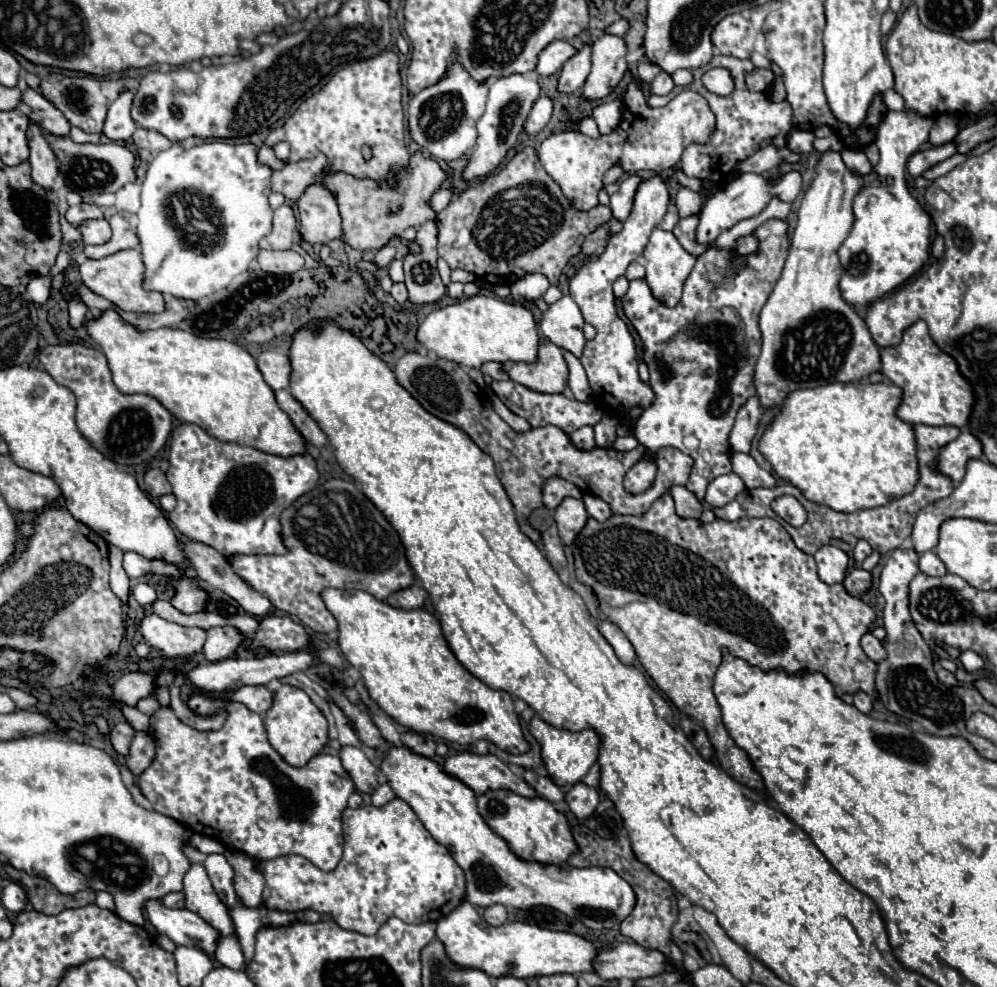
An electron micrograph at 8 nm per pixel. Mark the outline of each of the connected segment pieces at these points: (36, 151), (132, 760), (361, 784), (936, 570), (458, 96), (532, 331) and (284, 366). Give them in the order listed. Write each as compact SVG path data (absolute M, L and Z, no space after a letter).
M32 120L28 130L30 140L30 164L32 164L32 180L50 190L54 184L54 178L58 176L58 162L54 152L50 150L48 142L42 136L42 124Z
M136 732L130 754L126 756L126 764L132 770L134 778L138 778L154 758L154 738L148 732Z
M342 746L340 748L340 760L346 772L350 774L352 782L356 784L358 792L372 792L380 784L378 768L370 762L370 758L356 746Z
M924 552L924 554L920 554L920 572L928 574L928 576L944 576L946 566L934 552Z
M458 62L450 64L446 76L442 76L438 84L432 84L430 88L424 88L412 96L408 104L408 126L412 138L436 160L450 162L468 156L476 144L476 122L486 108L486 96L488 82L474 80Z
M476 294L450 306L432 310L416 330L416 340L436 356L460 366L480 368L484 362L534 362L538 356L538 332L534 316L522 304L510 304Z
M264 350L256 358L258 370L262 372L266 384L272 390L288 388L290 384L290 360L284 352L274 352L274 350Z

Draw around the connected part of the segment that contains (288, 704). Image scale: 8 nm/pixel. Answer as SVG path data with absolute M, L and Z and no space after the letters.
M282 684L272 698L272 706L264 714L264 726L272 748L292 766L304 766L312 756L320 754L328 742L328 724L318 706L302 688Z

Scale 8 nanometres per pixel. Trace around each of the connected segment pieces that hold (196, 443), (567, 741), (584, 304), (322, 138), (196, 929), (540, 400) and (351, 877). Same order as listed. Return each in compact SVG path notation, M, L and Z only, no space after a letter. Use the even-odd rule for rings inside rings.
M180 424L172 430L170 438L170 468L166 478L172 486L172 494L176 496L176 508L168 514L168 520L188 538L196 542L204 542L216 548L222 556L234 554L284 554L286 548L280 536L280 514L288 508L296 498L306 494L316 486L320 474L316 468L316 460L306 454L296 456L274 456L262 450L240 446L234 442L220 442L214 436L206 434L196 424Z
M534 716L530 722L530 734L536 738L536 742L542 748L542 762L548 770L548 776L558 784L558 786L574 786L576 782L582 782L584 776L588 774L590 766L598 758L598 736L594 730L582 730L582 732L568 732L568 730L558 730L550 724L546 724L542 718Z
M652 176L644 180L638 186L636 198L634 198L634 208L624 222L624 228L610 236L604 252L596 258L596 262L588 262L582 266L574 278L570 278L570 296L574 302L580 306L582 316L588 324L596 328L596 338L588 340L580 362L586 370L590 388L594 392L596 404L606 404L606 410L612 414L618 414L622 418L628 418L630 422L636 422L638 416L654 402L654 390L650 388L648 382L642 382L638 376L638 360L636 360L636 344L634 338L626 326L626 322L618 316L616 310L616 298L612 294L612 284L616 278L620 278L628 264L640 258L644 246L648 244L650 232L662 222L666 210L668 210L670 194L662 178Z
M382 52L382 54L372 56L372 58L368 58L368 60L360 60L360 62L342 65L332 73L328 84L324 84L324 86L322 86L316 94L312 94L310 98L302 100L302 104L300 104L300 106L296 108L296 112L284 122L282 128L276 128L276 130L270 132L270 136L266 138L266 146L274 146L276 142L286 140L286 142L290 144L290 148L292 148L292 150L290 150L290 162L308 160L308 158L314 158L318 152L322 152L322 154L328 156L328 160L330 160L330 170L332 170L332 172L346 172L346 174L352 174L352 176L356 176L356 178L372 178L372 180L380 182L382 186L388 186L388 178L394 178L400 168L406 168L408 158L410 158L410 154L408 154L408 150L406 150L406 144L404 144L404 114L402 114L402 102L400 102L400 98L402 98L402 80L400 80L400 60L398 60L398 54L396 54L396 52ZM364 144L372 146L372 160L368 160L368 162L362 158L362 146L364 146Z
M158 900L146 902L146 912L148 920L154 924L158 934L168 936L174 944L194 946L204 950L208 956L214 956L222 934L206 920L202 920L196 912L186 908L172 910Z
M506 380L506 382L492 382L490 388L494 390L494 394L518 416L526 418L530 422L532 428L540 428L540 426L548 426L554 424L558 428L562 428L566 434L578 430L584 424L594 426L598 422L598 408L592 402L580 402L574 398L566 398L564 394L544 394L544 392L534 392L514 380Z
M400 798L376 808L376 806L360 806L346 808L342 814L344 828L344 856L334 872L318 872L314 864L310 864L302 856L280 856L274 860L262 862L266 886L262 892L262 906L268 910L282 912L300 912L300 910L316 910L318 914L328 914L340 924L344 930L356 930L360 934L376 934L378 928L392 916L400 918L408 924L420 924L428 920L438 920L440 914L450 914L456 906L464 902L466 896L466 880L462 868L454 862L450 850L438 844L424 824L418 820L414 810Z

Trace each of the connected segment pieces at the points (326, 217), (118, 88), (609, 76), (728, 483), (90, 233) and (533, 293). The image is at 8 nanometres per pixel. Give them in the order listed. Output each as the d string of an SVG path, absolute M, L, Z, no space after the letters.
M310 186L298 200L300 234L308 244L328 244L342 236L340 212L324 186Z
M50 72L42 82L40 82L40 92L44 94L46 100L50 100L72 126L78 126L84 132L102 132L104 120L108 106L122 94L126 86L126 80L100 80L100 78L90 78L86 74L80 76L64 76L58 72Z
M602 34L592 44L592 72L582 86L582 92L590 100L608 96L626 72L626 42L620 36Z
M724 474L718 476L710 482L708 492L706 492L706 502L714 508L722 508L726 506L730 500L734 500L734 496L738 496L738 492L742 492L746 486L742 482L740 476L736 474Z
M84 220L80 226L84 244L104 244L110 240L110 224L108 220Z
M530 274L530 276L524 276L520 280L516 280L510 290L512 290L512 296L518 298L528 298L528 300L536 300L536 298L542 298L542 294L548 290L550 282L546 276L542 274Z

